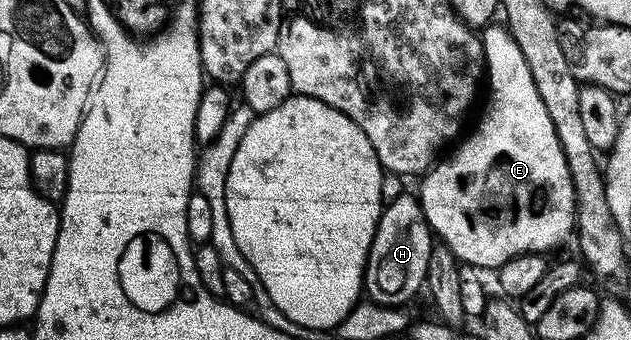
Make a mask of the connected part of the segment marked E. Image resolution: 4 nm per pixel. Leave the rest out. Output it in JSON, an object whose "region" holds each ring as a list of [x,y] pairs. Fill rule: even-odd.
{"region":[[[488,25],[481,34],[485,86],[491,89],[487,111],[475,134],[467,139],[464,137],[458,143],[459,150],[453,151],[451,158],[436,161],[422,175],[420,182],[423,183],[417,189],[432,235],[447,246],[460,263],[476,268],[498,268],[520,254],[546,255],[547,250],[572,237],[575,225],[573,182],[565,164],[565,154],[561,152],[557,134],[553,132],[553,122],[545,112],[545,104],[541,104],[541,96],[537,96],[537,86],[533,84],[533,76],[529,76],[529,64],[525,64],[525,56],[521,56],[517,40],[513,40],[506,25],[495,25]]]}

